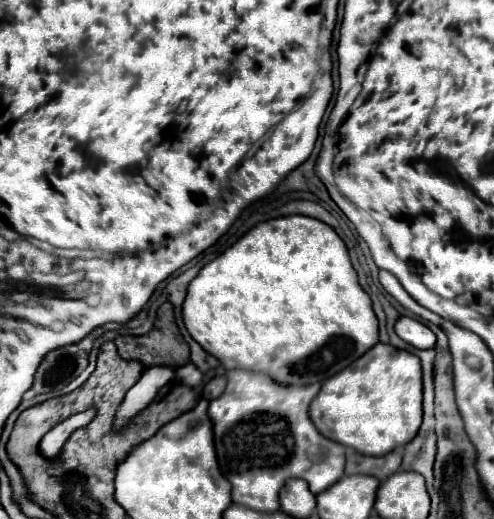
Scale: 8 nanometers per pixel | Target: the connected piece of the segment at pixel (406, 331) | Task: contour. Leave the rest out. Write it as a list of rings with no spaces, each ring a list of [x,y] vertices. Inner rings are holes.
[[[400,316],[396,326],[394,326],[394,332],[410,346],[418,348],[418,350],[426,350],[426,348],[434,348],[434,342],[436,342],[436,336],[430,328],[426,328],[424,324],[420,324],[418,320],[414,318],[408,318],[408,316]]]

